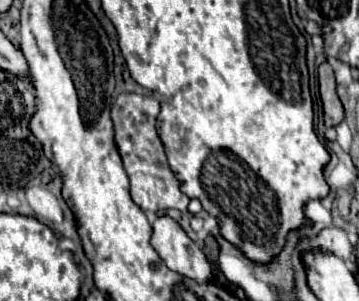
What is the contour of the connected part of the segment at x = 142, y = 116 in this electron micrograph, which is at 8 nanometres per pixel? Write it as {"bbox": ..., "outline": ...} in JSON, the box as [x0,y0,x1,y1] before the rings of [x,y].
{"bbox":[112,94,190,212],"outline":[[[120,94],[112,104],[112,124],[114,124],[114,142],[122,156],[124,170],[130,178],[130,194],[132,200],[146,212],[158,210],[180,210],[186,212],[190,198],[180,192],[180,184],[172,174],[162,142],[156,134],[154,122],[160,112],[160,102],[154,96],[142,94]]]}

